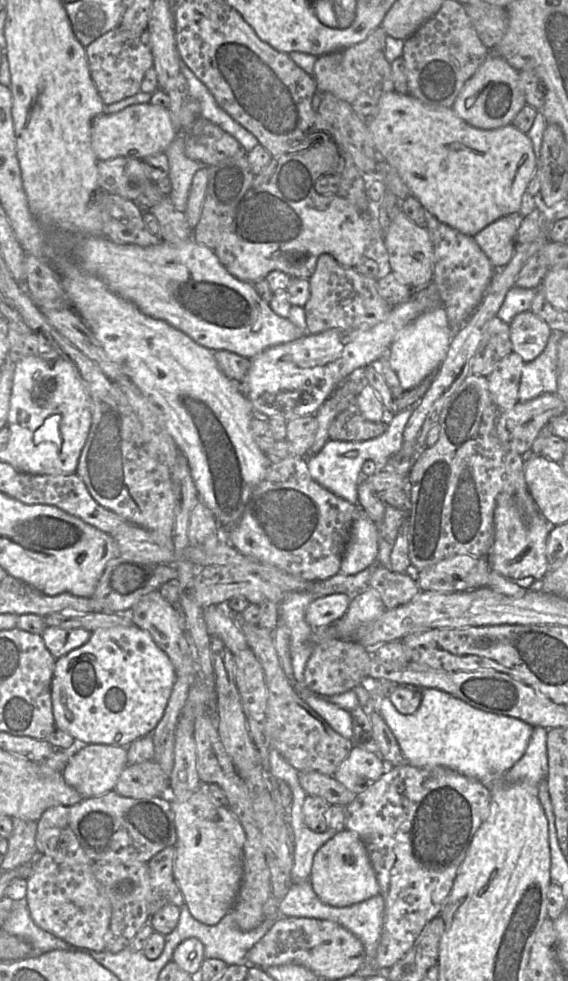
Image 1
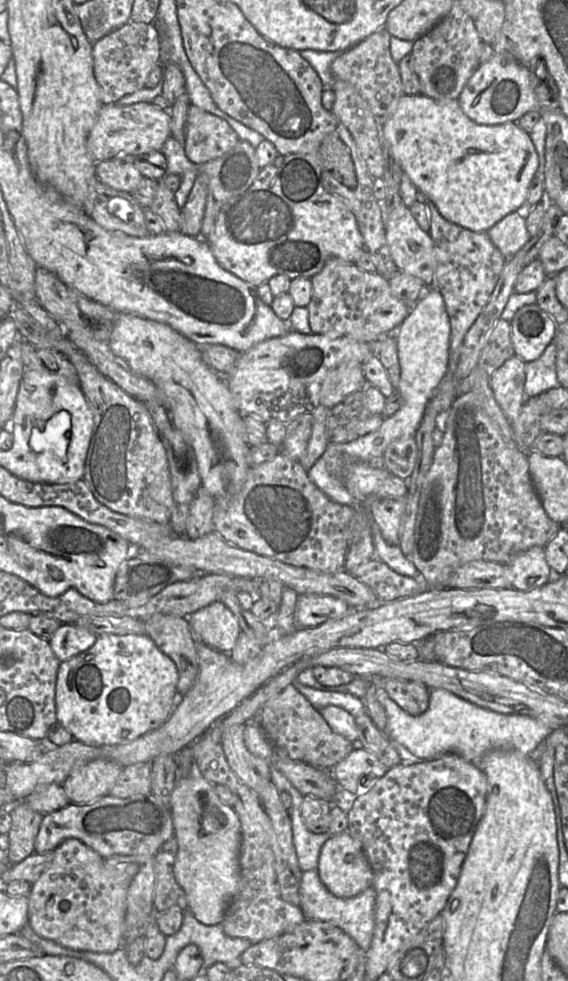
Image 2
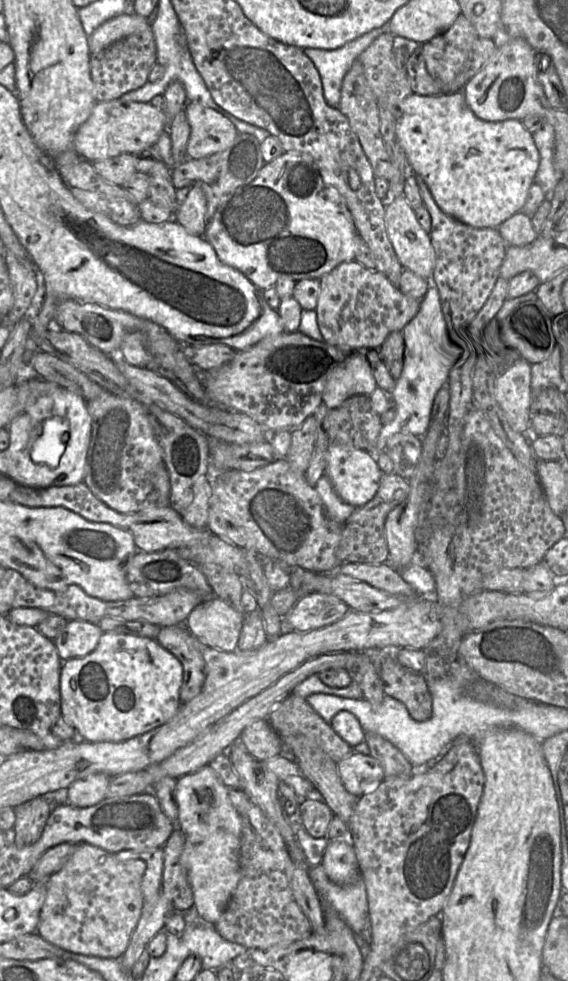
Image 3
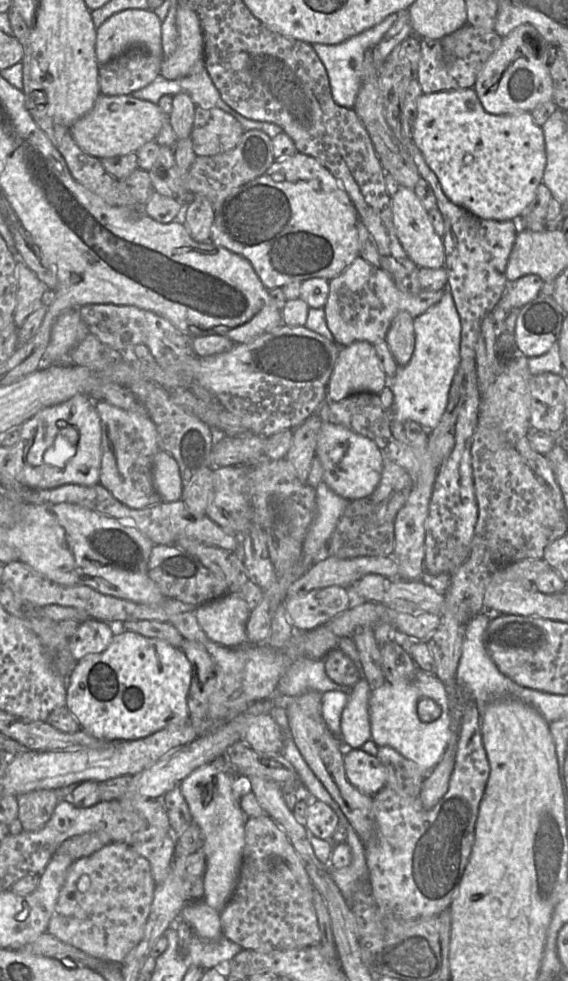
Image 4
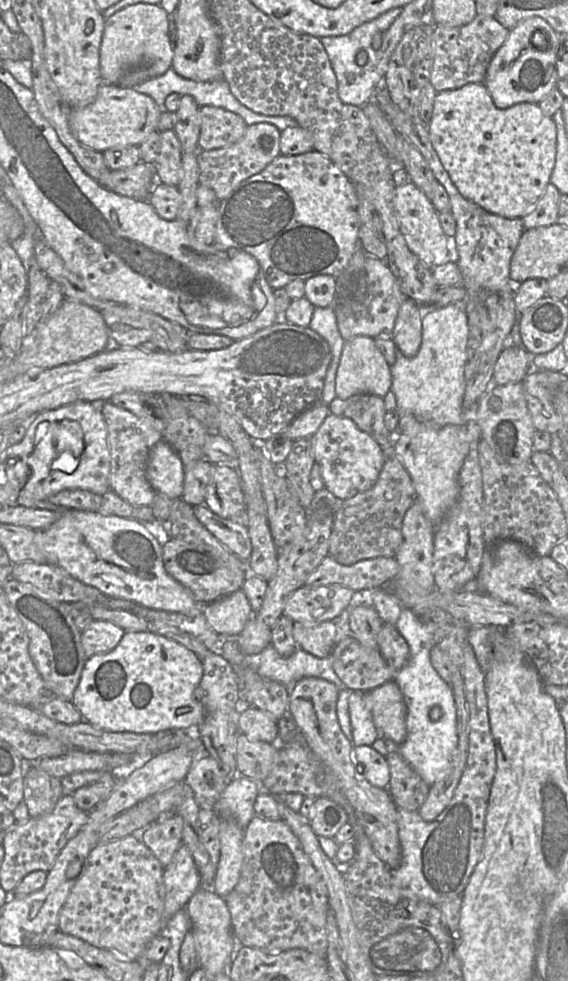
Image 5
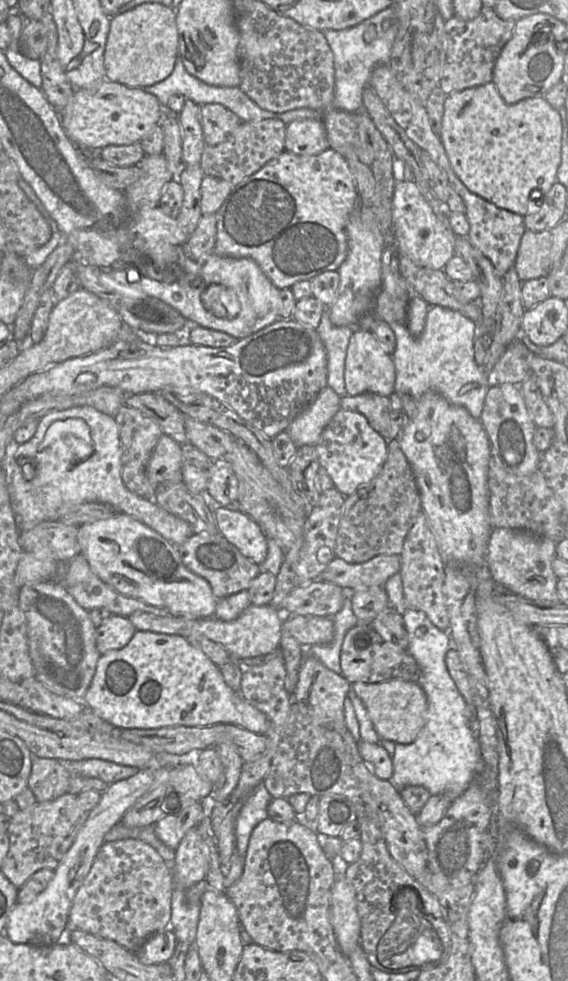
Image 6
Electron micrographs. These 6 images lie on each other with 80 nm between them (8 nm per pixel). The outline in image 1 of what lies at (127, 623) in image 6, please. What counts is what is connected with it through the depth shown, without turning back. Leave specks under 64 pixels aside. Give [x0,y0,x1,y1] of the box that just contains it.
[41,627,91,659]

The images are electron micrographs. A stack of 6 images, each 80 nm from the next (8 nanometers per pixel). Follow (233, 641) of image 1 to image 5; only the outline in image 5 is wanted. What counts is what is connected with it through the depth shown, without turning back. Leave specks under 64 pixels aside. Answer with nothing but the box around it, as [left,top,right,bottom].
[202,590,254,636]

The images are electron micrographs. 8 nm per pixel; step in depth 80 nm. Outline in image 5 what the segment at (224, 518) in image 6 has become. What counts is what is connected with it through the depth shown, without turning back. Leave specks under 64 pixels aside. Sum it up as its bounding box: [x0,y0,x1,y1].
[195,505,252,562]

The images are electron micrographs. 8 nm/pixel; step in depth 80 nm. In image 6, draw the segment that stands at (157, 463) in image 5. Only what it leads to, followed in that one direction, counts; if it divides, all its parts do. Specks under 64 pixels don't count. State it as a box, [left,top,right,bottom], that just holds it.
[146,435,182,485]

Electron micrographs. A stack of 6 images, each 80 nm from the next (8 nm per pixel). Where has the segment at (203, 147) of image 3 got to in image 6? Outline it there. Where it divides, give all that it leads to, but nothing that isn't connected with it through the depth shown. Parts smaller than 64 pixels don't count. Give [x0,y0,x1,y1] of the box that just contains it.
[199,103,243,146]

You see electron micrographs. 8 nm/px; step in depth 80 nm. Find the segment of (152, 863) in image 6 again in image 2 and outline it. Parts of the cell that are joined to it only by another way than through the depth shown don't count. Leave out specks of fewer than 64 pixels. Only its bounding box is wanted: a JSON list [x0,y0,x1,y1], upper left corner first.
[28,838,139,953]

